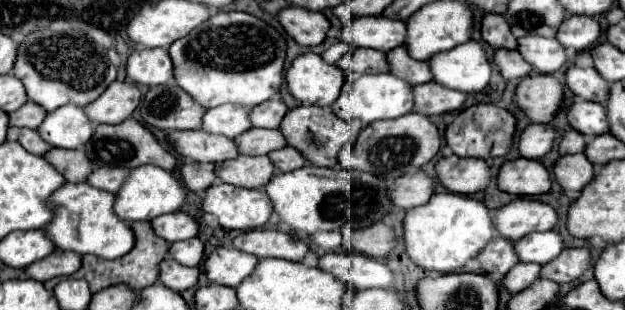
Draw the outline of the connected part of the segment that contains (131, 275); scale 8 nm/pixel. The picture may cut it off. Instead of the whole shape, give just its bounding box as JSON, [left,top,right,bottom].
[71,222,169,294]

